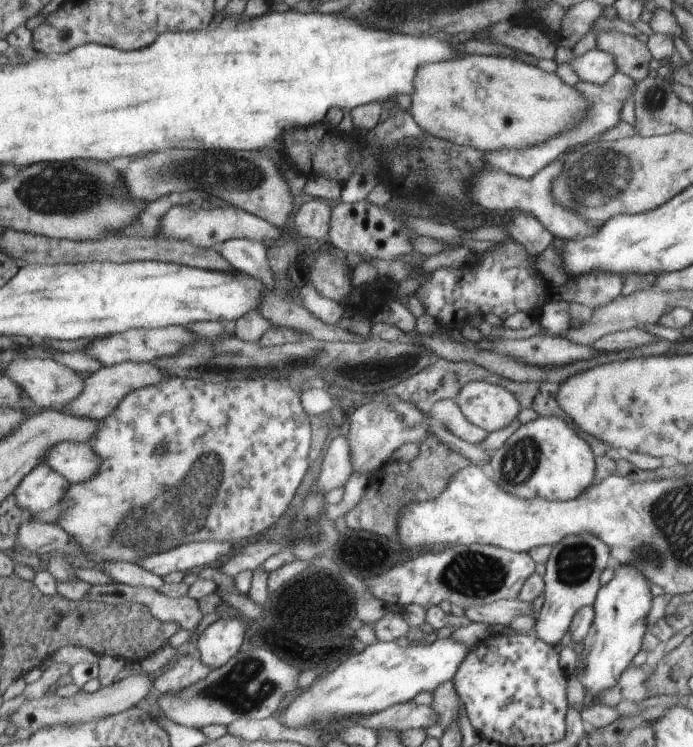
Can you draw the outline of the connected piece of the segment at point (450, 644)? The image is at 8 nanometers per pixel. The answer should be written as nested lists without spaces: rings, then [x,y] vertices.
[[[432,636],[429,641],[420,643],[393,641],[371,644],[304,688],[301,696],[278,716],[285,727],[304,727],[309,723],[338,721],[341,717],[369,715],[411,701],[420,692],[433,692],[443,683],[452,681],[469,650],[462,639],[455,641],[450,637]]]

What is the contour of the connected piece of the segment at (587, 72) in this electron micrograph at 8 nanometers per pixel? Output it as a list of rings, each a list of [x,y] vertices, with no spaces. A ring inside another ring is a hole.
[[[555,46],[553,61],[568,66],[576,73],[577,79],[593,85],[603,85],[615,73],[614,61],[609,54],[592,49],[582,56],[573,55],[571,49]]]

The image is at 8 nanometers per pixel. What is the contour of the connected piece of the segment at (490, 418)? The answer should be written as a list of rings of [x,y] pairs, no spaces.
[[[470,381],[459,389],[455,402],[470,424],[489,434],[511,423],[521,410],[513,396],[492,381]]]

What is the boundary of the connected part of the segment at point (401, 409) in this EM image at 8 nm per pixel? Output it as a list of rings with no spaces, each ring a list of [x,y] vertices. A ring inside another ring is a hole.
[[[385,398],[382,402],[363,404],[355,409],[350,420],[346,438],[351,456],[352,473],[359,470],[366,473],[366,476],[390,461],[393,452],[403,444],[412,443],[418,446],[429,434],[428,426],[432,421],[429,416],[419,412],[413,403],[388,402]]]

